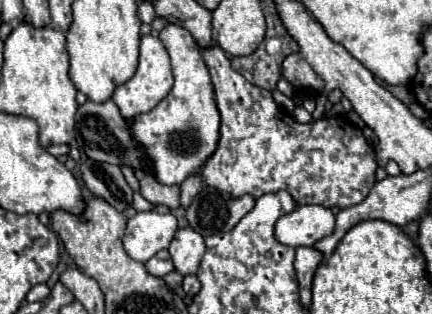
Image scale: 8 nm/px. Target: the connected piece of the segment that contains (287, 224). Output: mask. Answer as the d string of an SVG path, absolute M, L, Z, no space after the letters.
M306 204L278 218L274 238L280 244L292 248L314 246L316 240L330 236L332 230L334 230L334 214L324 206Z

